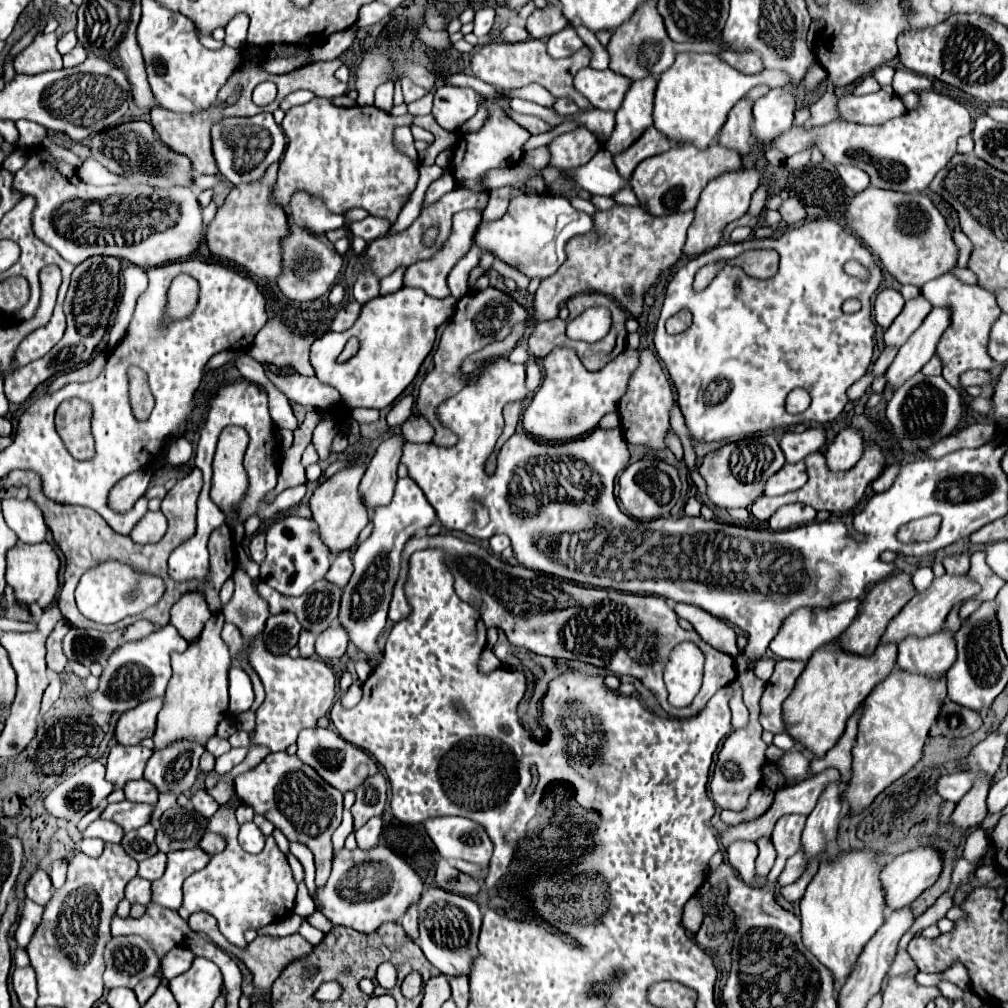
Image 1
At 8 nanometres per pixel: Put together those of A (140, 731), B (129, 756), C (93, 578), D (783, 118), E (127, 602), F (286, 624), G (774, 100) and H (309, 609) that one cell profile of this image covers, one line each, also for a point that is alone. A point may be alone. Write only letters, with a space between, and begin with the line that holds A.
A
B
C E
D G
F
H

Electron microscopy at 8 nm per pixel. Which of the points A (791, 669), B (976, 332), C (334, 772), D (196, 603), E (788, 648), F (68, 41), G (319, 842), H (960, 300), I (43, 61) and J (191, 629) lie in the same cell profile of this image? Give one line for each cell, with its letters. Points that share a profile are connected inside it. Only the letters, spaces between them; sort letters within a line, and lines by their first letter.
A
B H
C
D J
E
F
G
I

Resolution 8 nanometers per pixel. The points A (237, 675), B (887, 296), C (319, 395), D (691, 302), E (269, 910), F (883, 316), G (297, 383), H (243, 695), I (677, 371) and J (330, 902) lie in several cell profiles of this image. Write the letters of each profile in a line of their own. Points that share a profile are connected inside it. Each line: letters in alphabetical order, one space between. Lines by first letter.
A H
B F
C G
D I
E
J

